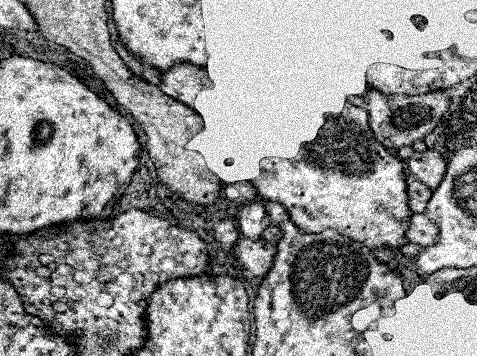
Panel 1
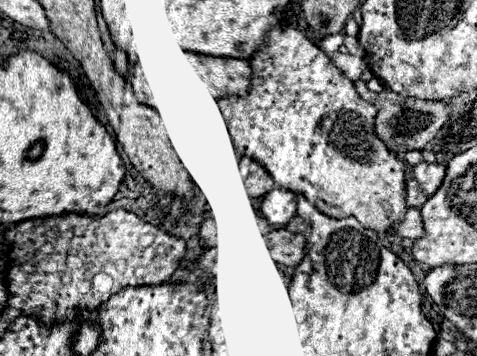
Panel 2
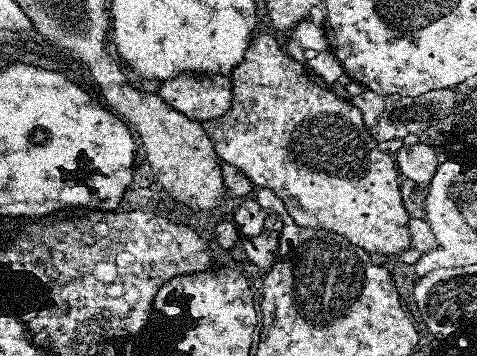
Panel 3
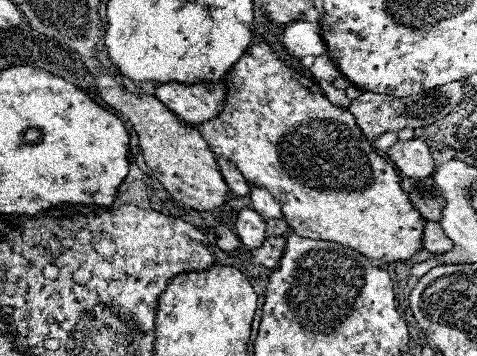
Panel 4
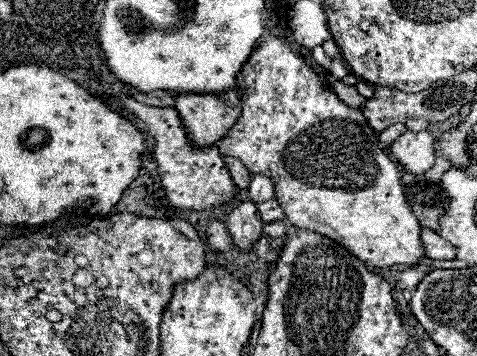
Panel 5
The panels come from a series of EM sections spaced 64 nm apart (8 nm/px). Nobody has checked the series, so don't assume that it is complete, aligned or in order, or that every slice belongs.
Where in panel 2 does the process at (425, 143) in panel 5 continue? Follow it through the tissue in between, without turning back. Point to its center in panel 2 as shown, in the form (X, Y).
(430, 176)

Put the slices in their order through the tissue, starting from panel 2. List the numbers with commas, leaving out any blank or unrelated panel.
2, 1, 3, 4, 5

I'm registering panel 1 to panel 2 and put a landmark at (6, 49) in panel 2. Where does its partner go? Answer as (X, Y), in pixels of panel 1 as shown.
(2, 53)

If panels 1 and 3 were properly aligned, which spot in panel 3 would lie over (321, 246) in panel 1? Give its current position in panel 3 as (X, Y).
(318, 239)

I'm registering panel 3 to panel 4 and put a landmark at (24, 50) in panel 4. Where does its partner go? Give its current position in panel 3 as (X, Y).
(24, 47)

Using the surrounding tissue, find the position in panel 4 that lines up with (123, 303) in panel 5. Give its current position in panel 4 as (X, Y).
(121, 300)

